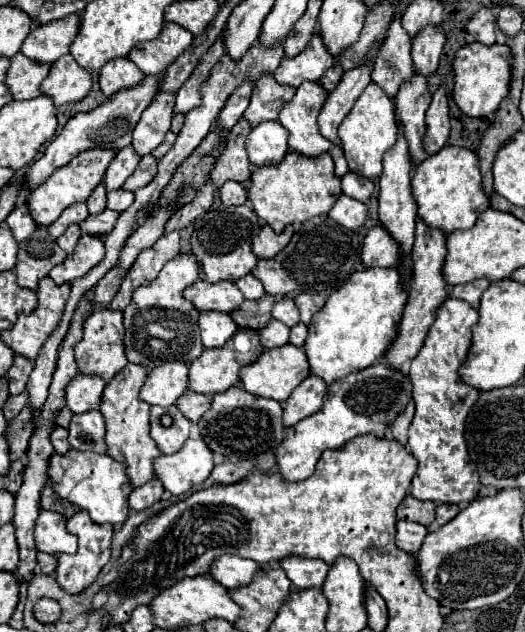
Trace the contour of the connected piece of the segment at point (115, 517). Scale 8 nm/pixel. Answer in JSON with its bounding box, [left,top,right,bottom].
[47,450,131,524]

